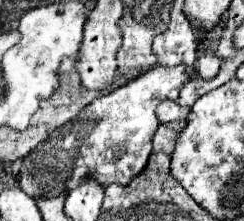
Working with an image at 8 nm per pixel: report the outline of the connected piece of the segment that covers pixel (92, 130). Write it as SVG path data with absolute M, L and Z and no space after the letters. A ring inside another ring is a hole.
M205 48L193 62L191 72L187 72L187 66L157 66L141 74L137 80L131 80L129 84L113 90L111 94L93 100L77 114L77 118L51 132L49 138L41 142L41 146L23 158L19 186L37 198L71 190L85 174L91 174L103 186L113 182L129 184L131 178L135 178L147 164L153 134L159 126L159 120L155 118L157 106L169 98L169 92L181 90L181 86L193 78L215 78L223 62L225 60L219 58L213 48Z

